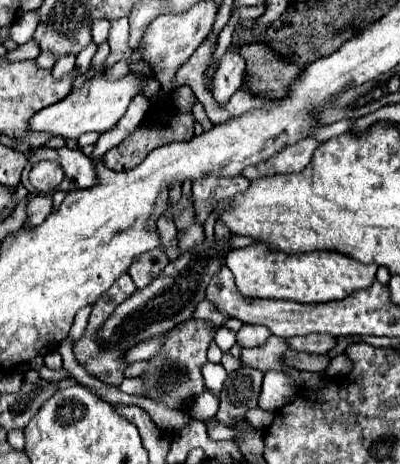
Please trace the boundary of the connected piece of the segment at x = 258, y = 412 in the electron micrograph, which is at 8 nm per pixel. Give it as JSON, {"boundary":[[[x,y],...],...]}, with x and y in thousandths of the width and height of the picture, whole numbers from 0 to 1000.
{"boundary":[[[623,881],[618,886],[618,912],[623,916],[633,916],[638,925],[653,925],[653,929],[663,929],[673,916],[678,916],[678,907],[683,907],[683,890],[678,886],[658,886],[658,881]]]}

